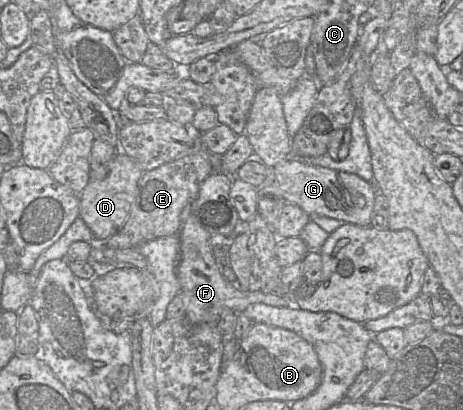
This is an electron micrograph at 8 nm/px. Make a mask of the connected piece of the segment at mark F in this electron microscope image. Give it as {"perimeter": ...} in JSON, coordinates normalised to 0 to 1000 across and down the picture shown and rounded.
{"perimeter":[[[404,502],[391,522],[391,556],[387,561],[389,624],[382,644],[382,678],[400,746],[400,773],[413,790],[467,790],[488,759],[525,761],[529,751],[549,739],[568,739],[583,746],[622,746],[624,734],[590,715],[566,707],[518,710],[484,678],[469,641],[456,573],[438,556],[425,532],[410,520]]]}

